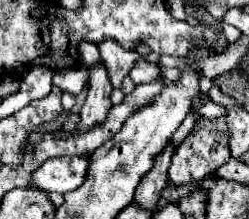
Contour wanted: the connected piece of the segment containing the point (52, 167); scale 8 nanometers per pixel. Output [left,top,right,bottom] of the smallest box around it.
[29,156,87,194]

